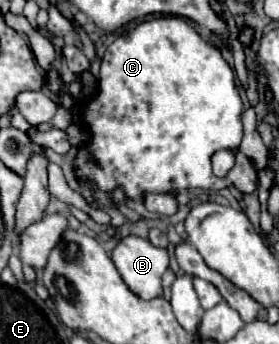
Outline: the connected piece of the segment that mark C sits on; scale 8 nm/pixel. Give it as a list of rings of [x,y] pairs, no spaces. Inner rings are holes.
[[[159,17],[159,19],[151,19],[151,21],[143,21],[141,25],[137,25],[129,35],[125,37],[117,37],[105,51],[103,59],[101,59],[101,69],[99,69],[99,87],[97,87],[97,95],[91,99],[91,103],[83,109],[83,113],[79,113],[81,117],[81,125],[83,129],[91,135],[89,141],[77,149],[75,161],[73,161],[73,173],[79,181],[89,181],[93,183],[99,191],[115,191],[117,187],[121,187],[127,195],[127,199],[133,201],[143,201],[143,197],[147,193],[175,193],[183,191],[183,189],[223,189],[229,185],[237,185],[237,189],[245,195],[245,193],[253,193],[257,189],[257,171],[253,167],[253,163],[239,151],[239,143],[243,137],[243,123],[241,123],[241,115],[243,115],[243,103],[241,97],[235,89],[235,73],[233,69],[227,65],[227,61],[221,57],[219,49],[213,49],[207,41],[203,41],[199,37],[199,33],[181,17]],[[221,149],[231,149],[235,151],[235,167],[225,175],[225,177],[215,177],[211,171],[211,157],[213,153],[221,151]]]

